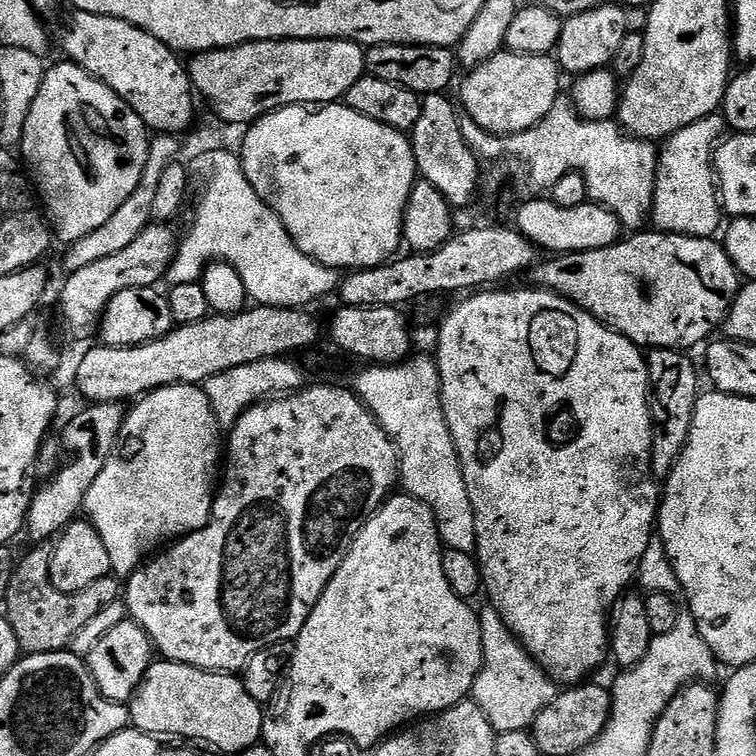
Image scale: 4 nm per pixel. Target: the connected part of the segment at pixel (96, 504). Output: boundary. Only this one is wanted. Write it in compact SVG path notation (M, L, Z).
M175 384L156 388L131 405L112 457L94 478L83 506L110 550L117 577L131 576L161 547L160 540L172 542L206 526L221 468L222 429L203 387Z

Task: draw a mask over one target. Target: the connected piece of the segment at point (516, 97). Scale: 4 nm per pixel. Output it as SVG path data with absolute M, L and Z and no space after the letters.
M503 50L471 69L466 76L460 88L459 103L463 111L468 112L478 126L482 126L482 130L492 132L495 136L509 136L530 130L530 126L550 114L550 106L554 106L562 94L562 69L551 55L535 56Z

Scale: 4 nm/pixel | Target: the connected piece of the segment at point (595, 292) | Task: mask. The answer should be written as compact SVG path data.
M637 231L629 240L621 238L598 250L541 259L531 269L531 283L574 302L641 349L692 350L728 317L728 307L742 287L740 271L719 239L648 231Z

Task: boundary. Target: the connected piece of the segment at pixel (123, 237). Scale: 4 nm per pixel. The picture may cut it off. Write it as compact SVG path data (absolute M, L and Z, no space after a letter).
M156 134L151 137L148 146L148 157L146 158L146 170L142 170L142 182L138 182L138 190L114 210L113 216L94 234L86 234L86 238L78 238L73 244L67 245L68 253L64 256L65 269L68 272L77 272L82 270L82 266L90 266L93 262L98 262L98 258L110 258L110 254L118 254L126 250L126 246L131 246L138 239L138 234L146 230L148 225L153 223L152 215L154 214L154 198L158 194L158 182L162 179L162 174L172 164L177 163L180 152L180 144L175 135Z

